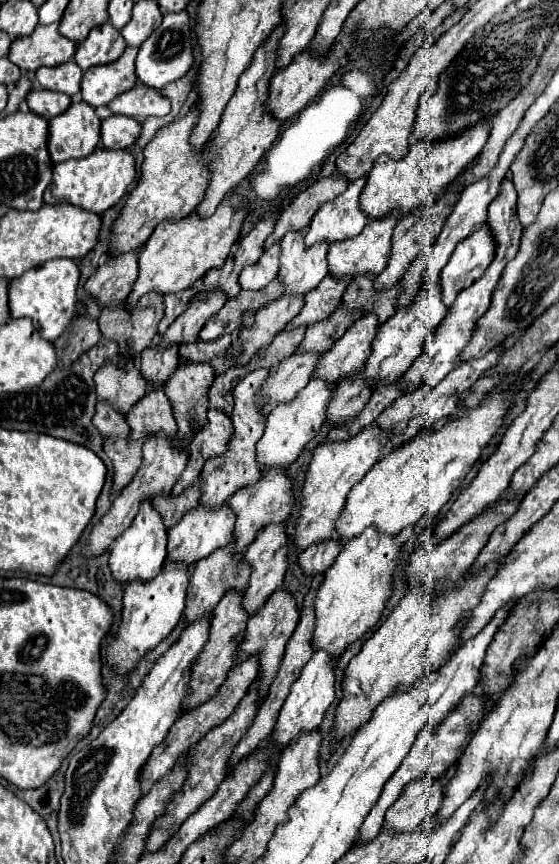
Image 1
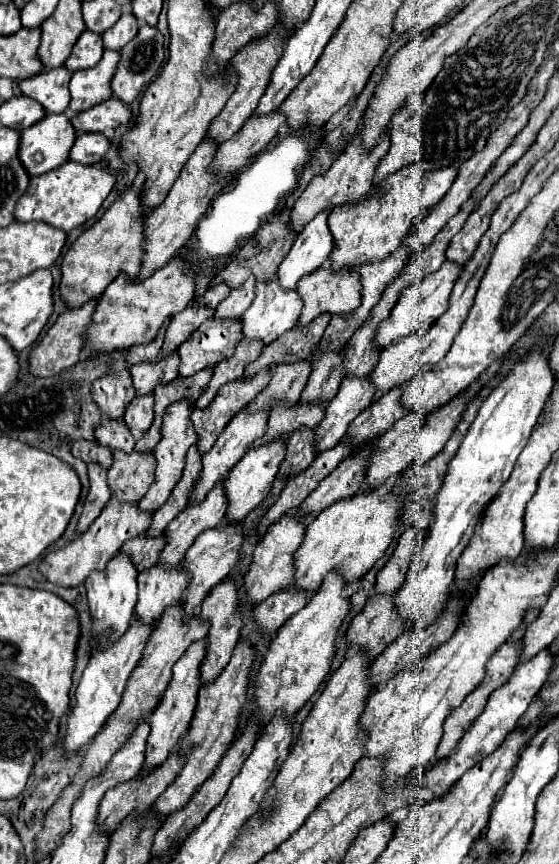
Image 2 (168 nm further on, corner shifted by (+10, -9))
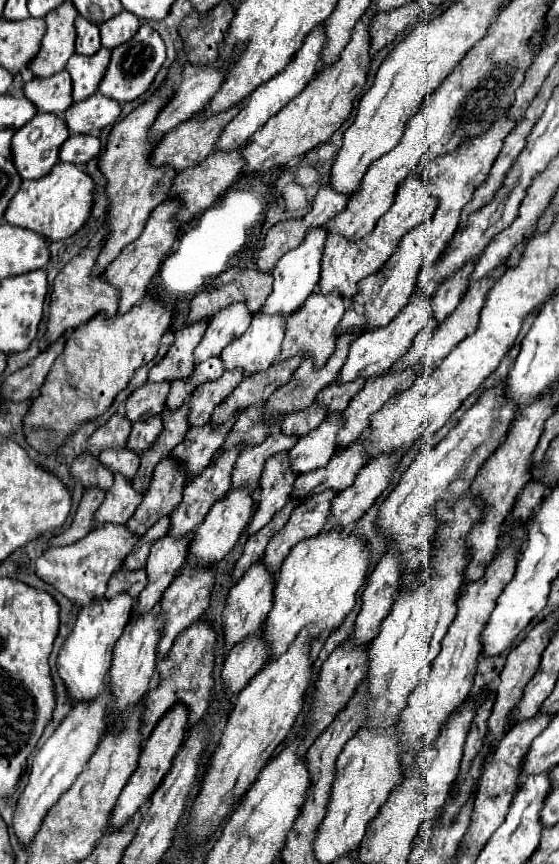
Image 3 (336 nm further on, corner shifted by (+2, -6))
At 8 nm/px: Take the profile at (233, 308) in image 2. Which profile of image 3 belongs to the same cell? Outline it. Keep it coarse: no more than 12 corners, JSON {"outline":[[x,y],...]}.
{"outline":[[247,303],[223,307],[195,349],[195,363],[219,355],[243,335],[253,313]]}

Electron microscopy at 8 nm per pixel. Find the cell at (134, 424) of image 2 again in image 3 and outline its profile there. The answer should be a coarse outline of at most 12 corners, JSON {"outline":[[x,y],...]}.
{"outline":[[161,415],[133,423],[127,447],[137,453],[155,443]]}

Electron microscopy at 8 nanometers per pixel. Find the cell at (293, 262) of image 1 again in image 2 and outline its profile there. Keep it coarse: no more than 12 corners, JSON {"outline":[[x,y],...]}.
{"outline":[[257,284],[243,340],[269,346],[295,326],[299,294]]}

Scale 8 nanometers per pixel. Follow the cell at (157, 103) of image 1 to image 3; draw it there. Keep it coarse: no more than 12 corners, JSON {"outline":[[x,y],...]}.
{"outline":[[105,95],[67,109],[69,133],[101,131],[121,115],[121,105]]}

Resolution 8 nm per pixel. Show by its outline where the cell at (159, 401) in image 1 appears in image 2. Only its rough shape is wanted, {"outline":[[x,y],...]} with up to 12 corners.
{"outline":[[113,454],[111,496],[137,502],[153,482],[155,456]]}

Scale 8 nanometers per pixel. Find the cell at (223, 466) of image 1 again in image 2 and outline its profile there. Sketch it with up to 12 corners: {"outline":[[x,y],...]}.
{"outline":[[223,482],[165,530],[159,564],[173,568],[225,518]]}

